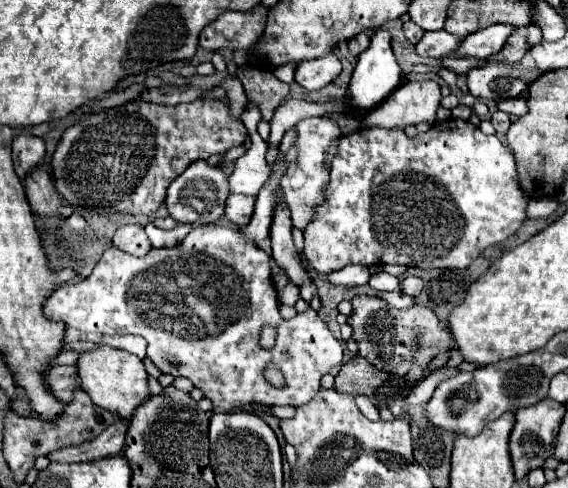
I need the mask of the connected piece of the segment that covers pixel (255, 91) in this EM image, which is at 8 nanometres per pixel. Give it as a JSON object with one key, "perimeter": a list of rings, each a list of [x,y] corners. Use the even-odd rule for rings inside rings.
{"perimeter":[[[239,67],[237,77],[245,87],[247,99],[259,107],[261,119],[269,123],[275,107],[279,107],[281,101],[289,95],[289,85],[279,81],[271,71],[261,71],[253,67]]]}

